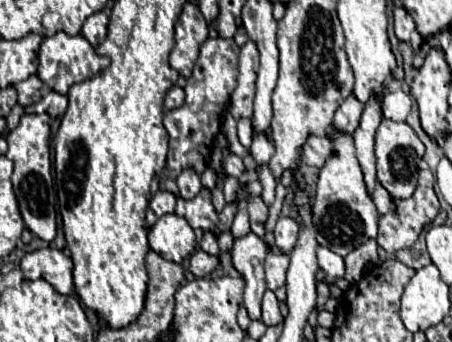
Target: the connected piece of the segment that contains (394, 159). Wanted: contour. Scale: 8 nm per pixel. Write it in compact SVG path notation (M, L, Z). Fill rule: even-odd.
M383 119L377 135L375 135L375 155L377 155L377 181L389 191L391 199L407 199L413 195L417 187L417 163L425 153L425 145L415 135L415 131L407 123L395 123L391 119Z

